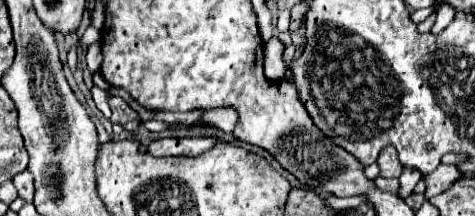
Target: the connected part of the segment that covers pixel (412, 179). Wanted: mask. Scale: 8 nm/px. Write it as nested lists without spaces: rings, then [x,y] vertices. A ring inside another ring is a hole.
[[[404,168],[402,176],[400,176],[400,190],[398,190],[398,196],[400,196],[400,198],[408,198],[408,196],[414,192],[414,186],[418,184],[420,178],[422,178],[422,174],[420,174],[418,170]]]

